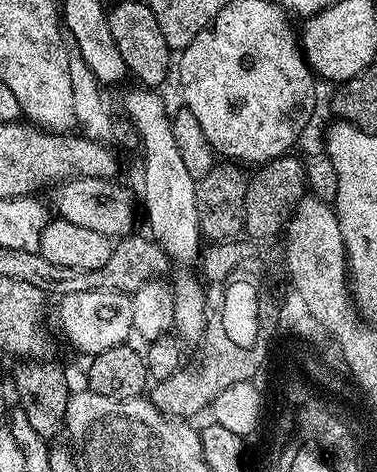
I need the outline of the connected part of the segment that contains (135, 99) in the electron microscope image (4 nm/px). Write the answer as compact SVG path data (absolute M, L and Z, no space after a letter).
M136 89L137 91L129 91L125 95L125 111L129 114L131 122L137 126L137 135L141 138L141 151L145 154L145 211L143 207L143 215L149 218L149 231L150 236L155 237L156 242L161 244L161 248L165 250L165 254L169 257L170 264L181 267L189 267L198 262L199 256L203 251L203 236L201 233L201 226L199 225L199 209L197 208L197 180L191 177L191 173L187 173L187 169L183 165L183 161L179 158L179 145L175 145L175 133L173 132L173 120L170 112L165 112L165 103L157 96L158 92L153 89Z

